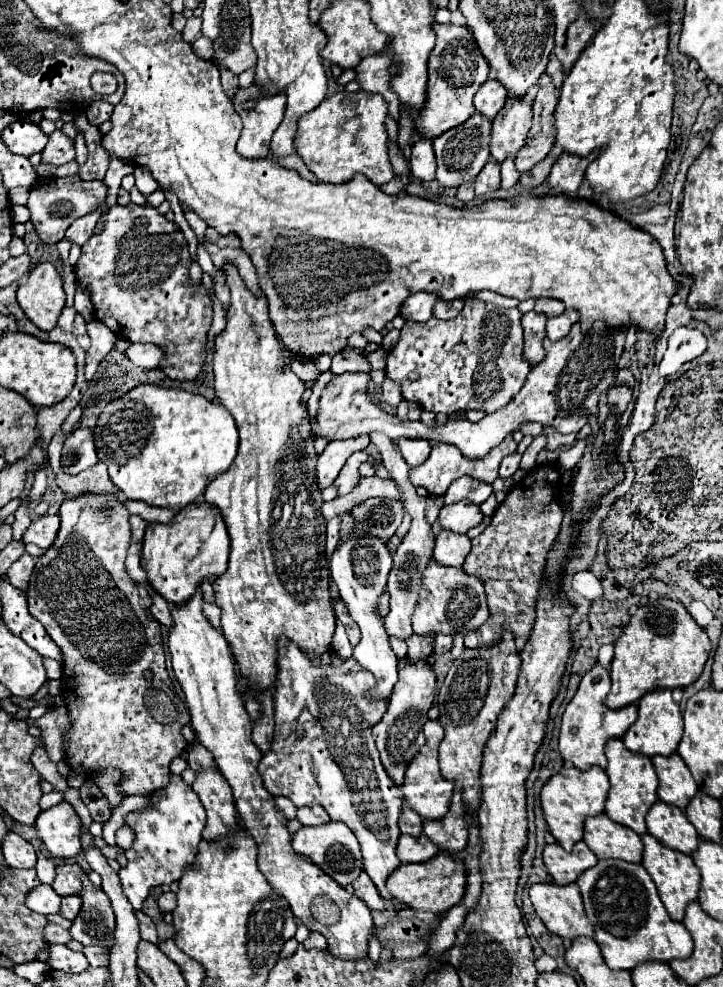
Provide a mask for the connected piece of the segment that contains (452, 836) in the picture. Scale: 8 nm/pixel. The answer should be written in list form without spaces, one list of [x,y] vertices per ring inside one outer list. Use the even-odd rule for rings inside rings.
[[[455,789],[447,815],[437,821],[423,821],[423,835],[437,845],[441,853],[459,855],[467,845],[467,825],[463,817],[465,809],[461,801],[461,789]]]

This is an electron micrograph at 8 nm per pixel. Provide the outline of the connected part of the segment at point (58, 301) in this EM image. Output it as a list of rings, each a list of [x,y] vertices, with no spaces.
[[[51,263],[37,265],[17,289],[17,301],[25,315],[43,331],[57,325],[57,317],[65,307],[63,281]]]

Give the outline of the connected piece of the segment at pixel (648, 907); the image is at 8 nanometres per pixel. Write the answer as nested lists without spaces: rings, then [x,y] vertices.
[[[599,859],[597,865],[593,865],[591,869],[583,871],[579,875],[577,885],[581,889],[587,919],[595,929],[593,939],[599,945],[601,955],[603,955],[605,963],[611,969],[627,969],[627,971],[631,971],[635,965],[639,965],[643,961],[655,959],[655,961],[667,963],[671,959],[685,959],[685,957],[689,957],[693,953],[693,941],[691,941],[689,931],[683,927],[683,923],[673,921],[669,917],[665,905],[661,903],[661,899],[657,895],[655,883],[647,875],[643,865],[621,861],[621,859]]]

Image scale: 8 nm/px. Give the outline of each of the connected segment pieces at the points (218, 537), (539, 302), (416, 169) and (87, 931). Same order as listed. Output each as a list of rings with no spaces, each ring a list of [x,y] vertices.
[[[203,503],[195,507],[193,513],[191,505],[179,511],[169,525],[147,525],[141,565],[147,571],[151,587],[161,597],[165,597],[167,601],[187,601],[193,595],[193,589],[197,589],[203,579],[215,579],[227,569],[229,545],[231,541],[221,511],[213,505]]]
[[[541,297],[541,299],[535,299],[535,311],[537,313],[545,313],[549,319],[551,317],[557,317],[565,311],[565,305],[557,299],[547,299],[547,297]]]
[[[419,139],[411,149],[411,173],[419,181],[435,179],[435,153],[431,139]]]
[[[85,875],[81,899],[81,911],[69,929],[71,937],[83,945],[111,947],[115,943],[115,917],[109,897],[95,889]]]

